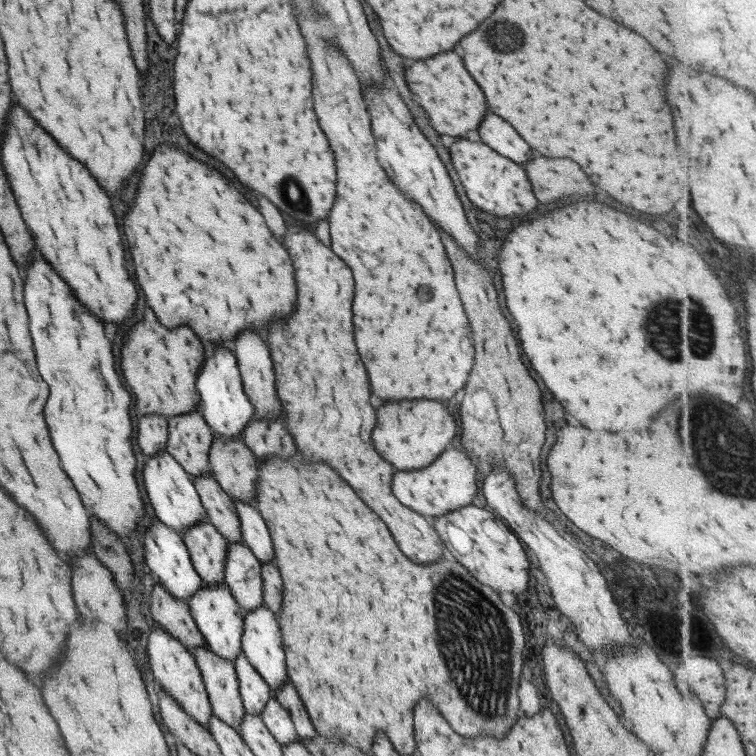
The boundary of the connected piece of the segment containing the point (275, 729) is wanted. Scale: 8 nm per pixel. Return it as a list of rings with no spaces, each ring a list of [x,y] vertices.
[[[272,697],[266,703],[261,717],[262,722],[280,745],[290,744],[298,740],[290,714],[281,707],[276,698]]]

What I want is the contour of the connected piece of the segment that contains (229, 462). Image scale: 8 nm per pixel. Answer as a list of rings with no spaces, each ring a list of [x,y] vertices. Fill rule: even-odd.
[[[214,433],[209,450],[210,473],[228,496],[256,506],[255,486],[260,479],[257,462],[241,435],[225,438]]]

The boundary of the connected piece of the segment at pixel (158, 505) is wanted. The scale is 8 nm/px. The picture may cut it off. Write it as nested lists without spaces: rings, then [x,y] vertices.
[[[162,450],[148,458],[144,464],[142,476],[148,492],[148,500],[155,510],[155,517],[174,532],[182,535],[187,526],[193,526],[207,519],[206,509],[197,493],[193,479],[168,451]]]

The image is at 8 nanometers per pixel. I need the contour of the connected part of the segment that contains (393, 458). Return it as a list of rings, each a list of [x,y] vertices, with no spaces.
[[[402,400],[378,408],[378,422],[372,432],[374,446],[396,470],[418,470],[430,466],[451,445],[456,422],[436,400]]]

